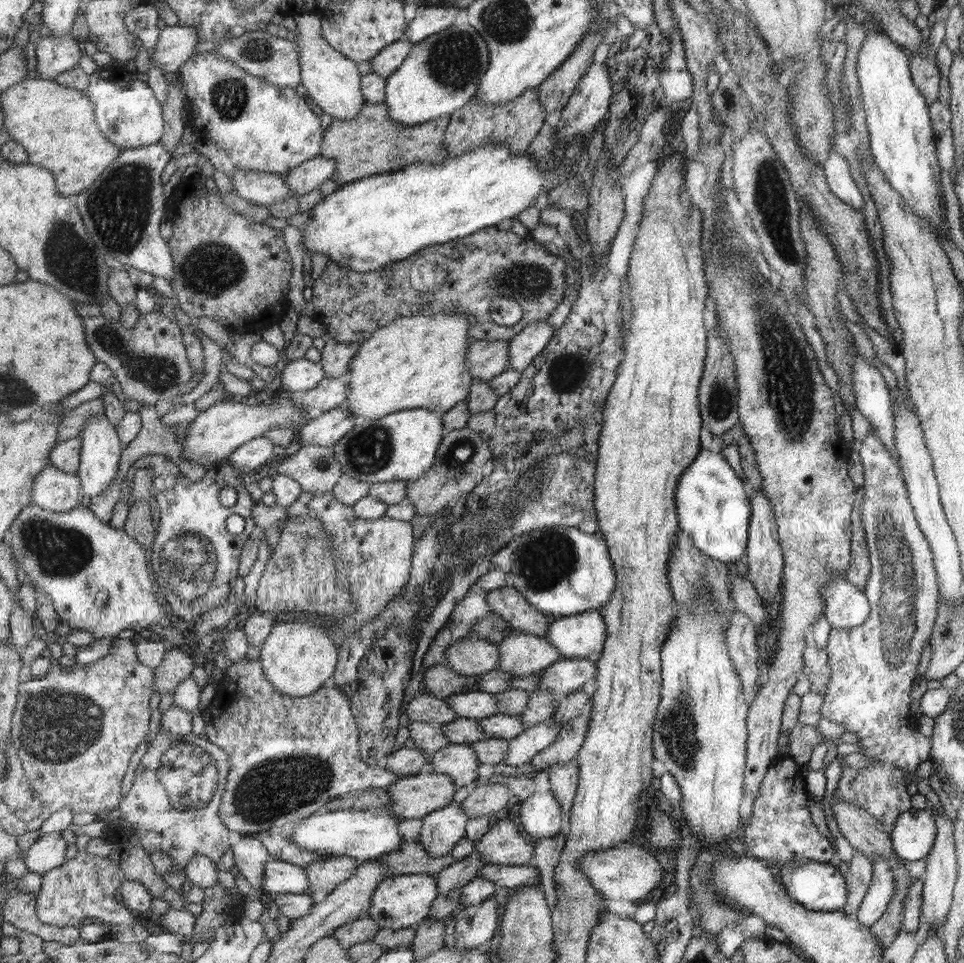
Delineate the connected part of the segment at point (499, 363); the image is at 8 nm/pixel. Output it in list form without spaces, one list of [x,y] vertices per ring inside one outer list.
[[[476,340],[465,352],[465,365],[474,379],[490,381],[509,368],[508,340]]]

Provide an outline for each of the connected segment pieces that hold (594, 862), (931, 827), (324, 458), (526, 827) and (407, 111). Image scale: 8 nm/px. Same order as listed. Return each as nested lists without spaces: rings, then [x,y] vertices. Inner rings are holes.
[[[620,843],[614,848],[606,849],[606,852],[599,851],[594,854],[586,854],[582,858],[580,871],[604,899],[640,901],[640,898],[644,898],[652,888],[656,888],[656,884],[662,878],[664,870],[656,862],[656,858],[648,854],[640,843]]]
[[[910,809],[892,825],[893,851],[904,862],[916,862],[929,856],[937,836],[936,820],[930,810]]]
[[[310,444],[288,455],[277,467],[277,474],[293,478],[304,492],[330,493],[343,475],[332,446]]]
[[[552,792],[535,793],[524,801],[520,808],[520,829],[532,838],[548,838],[560,832],[562,809]]]
[[[466,20],[460,26],[455,23],[412,47],[405,62],[385,78],[383,103],[390,118],[402,126],[417,126],[452,115],[473,98],[488,67],[489,47],[485,38]]]

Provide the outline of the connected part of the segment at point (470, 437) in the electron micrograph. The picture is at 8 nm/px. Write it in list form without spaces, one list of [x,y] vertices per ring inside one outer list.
[[[467,426],[444,434],[440,447],[437,450],[433,466],[420,479],[406,483],[406,502],[414,506],[415,514],[435,518],[438,512],[446,510],[452,498],[460,498],[484,478],[482,466],[493,459],[490,440],[484,441],[482,432],[474,432]]]

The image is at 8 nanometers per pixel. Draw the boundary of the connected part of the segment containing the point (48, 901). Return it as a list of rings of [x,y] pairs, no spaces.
[[[86,851],[78,852],[76,857],[67,859],[60,868],[54,868],[41,876],[41,889],[37,892],[37,915],[44,924],[52,926],[80,926],[87,921],[97,921],[114,925],[130,926],[139,923],[132,911],[117,899],[119,886],[125,875],[118,864],[104,857],[104,862],[94,862]]]

